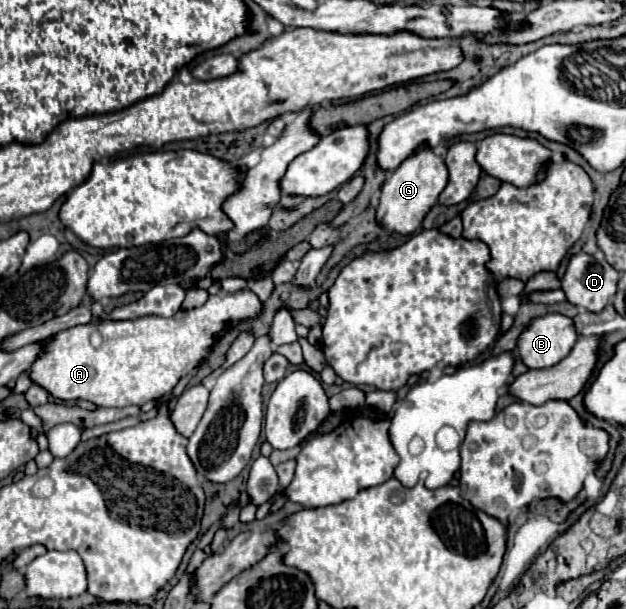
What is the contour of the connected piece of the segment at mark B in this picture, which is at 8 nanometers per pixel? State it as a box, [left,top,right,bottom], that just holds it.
[518,314,578,368]

